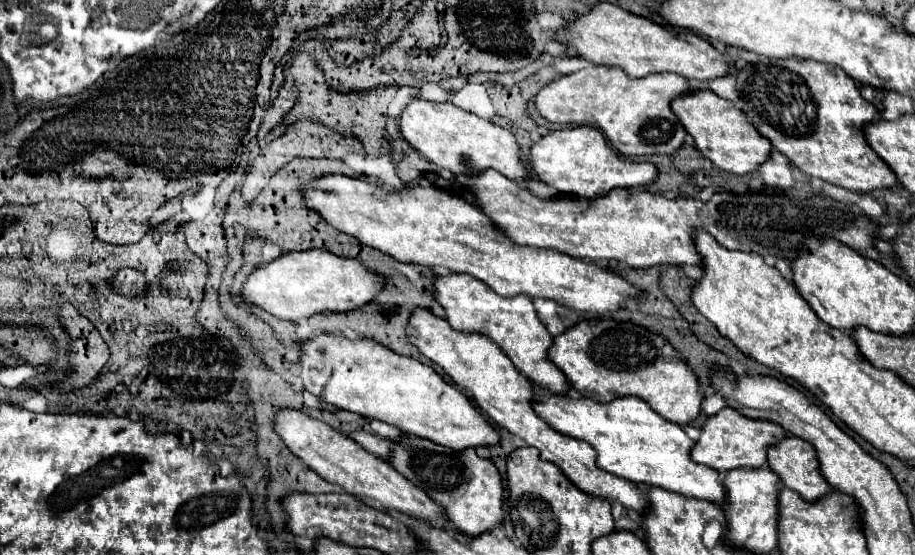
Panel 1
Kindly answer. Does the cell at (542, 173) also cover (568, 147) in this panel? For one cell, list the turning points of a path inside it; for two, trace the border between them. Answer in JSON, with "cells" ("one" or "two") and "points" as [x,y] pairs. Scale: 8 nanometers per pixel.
{"cells":"one","points":[[548,167]]}

